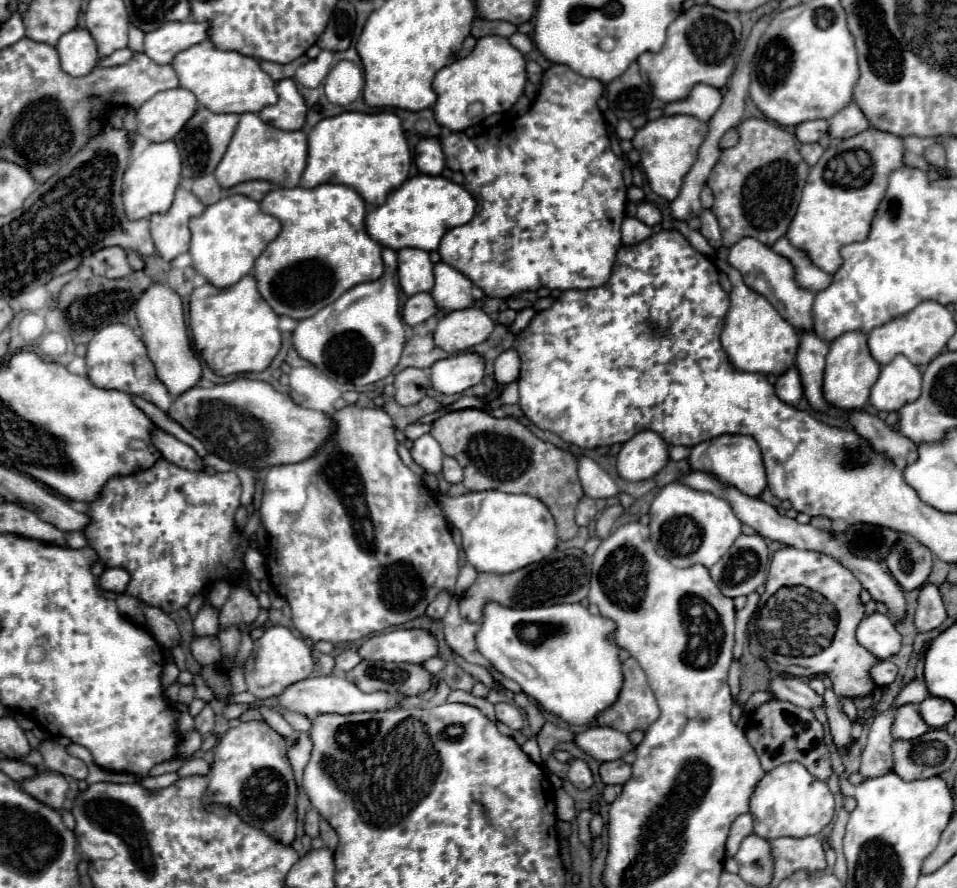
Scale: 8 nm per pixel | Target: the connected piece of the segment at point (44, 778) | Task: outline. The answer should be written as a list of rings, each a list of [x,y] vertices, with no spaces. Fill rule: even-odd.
[[[46,771],[44,775],[36,775],[34,779],[24,781],[20,787],[28,795],[32,795],[34,799],[38,799],[38,801],[42,801],[58,811],[62,809],[62,803],[64,803],[66,791],[68,791],[66,779],[54,771]]]

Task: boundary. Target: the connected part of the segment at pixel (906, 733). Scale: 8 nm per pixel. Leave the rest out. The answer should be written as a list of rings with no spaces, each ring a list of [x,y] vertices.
[[[902,705],[896,709],[896,719],[892,723],[892,735],[894,739],[916,739],[924,735],[930,727],[920,717],[920,711],[916,705]]]

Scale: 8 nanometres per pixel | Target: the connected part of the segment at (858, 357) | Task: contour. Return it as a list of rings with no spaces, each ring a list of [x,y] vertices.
[[[848,331],[830,343],[824,371],[824,399],[830,407],[852,411],[862,409],[868,403],[868,395],[880,375],[880,363],[868,355],[868,337],[862,331]]]

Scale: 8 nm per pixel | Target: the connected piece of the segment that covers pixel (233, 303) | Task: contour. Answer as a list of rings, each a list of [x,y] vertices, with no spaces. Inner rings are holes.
[[[252,275],[242,277],[236,285],[228,289],[218,289],[210,283],[194,289],[190,297],[190,329],[198,351],[202,353],[204,361],[216,375],[234,375],[234,373],[248,373],[248,371],[264,371],[276,353],[282,347],[282,335],[278,331],[278,315],[264,303],[260,291],[256,289],[256,279]]]

